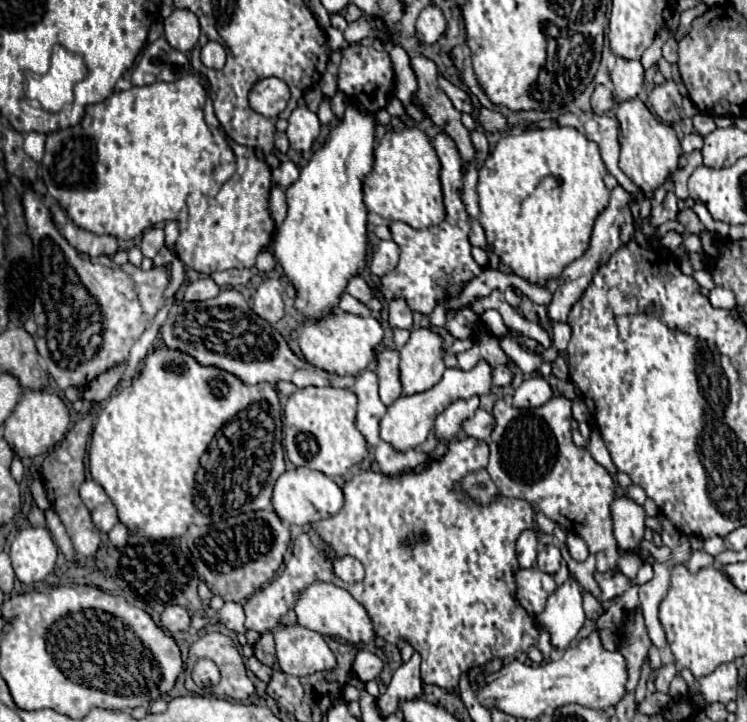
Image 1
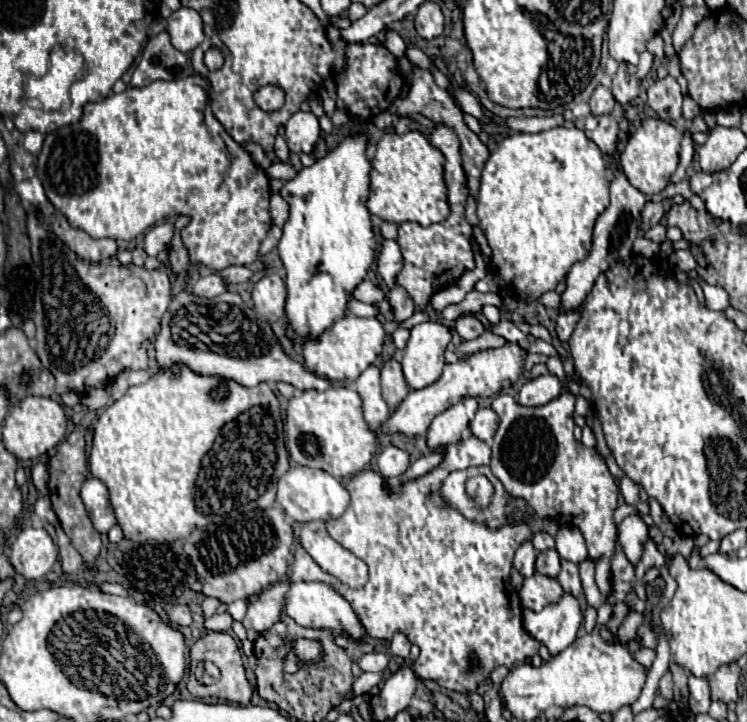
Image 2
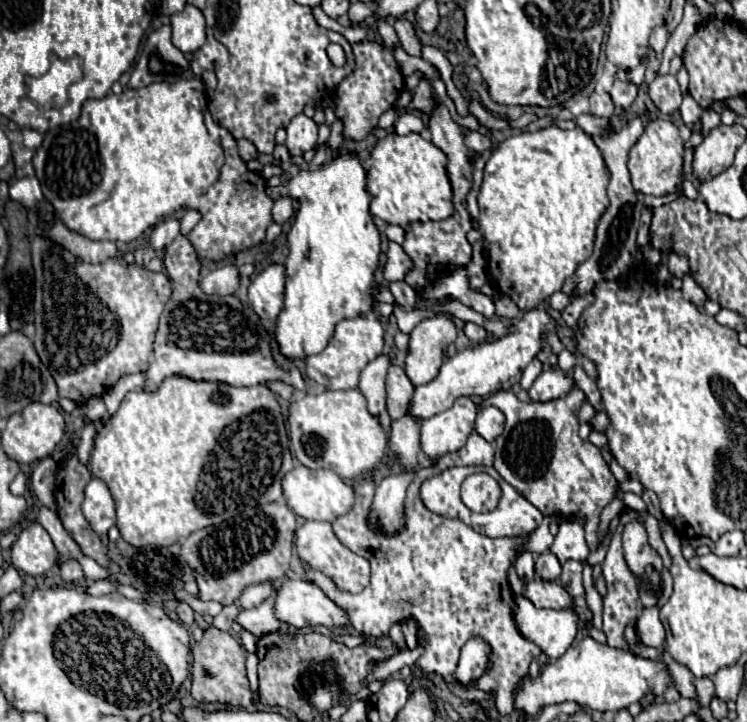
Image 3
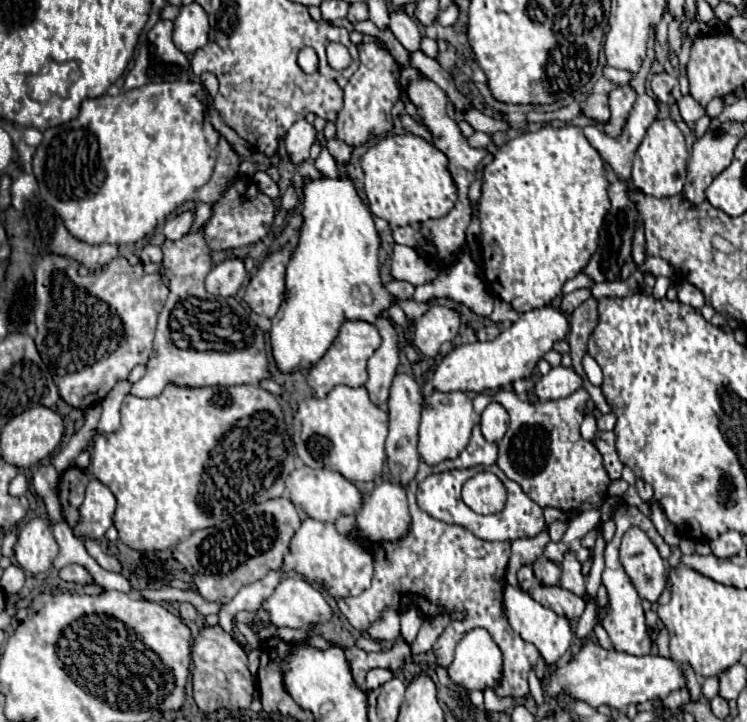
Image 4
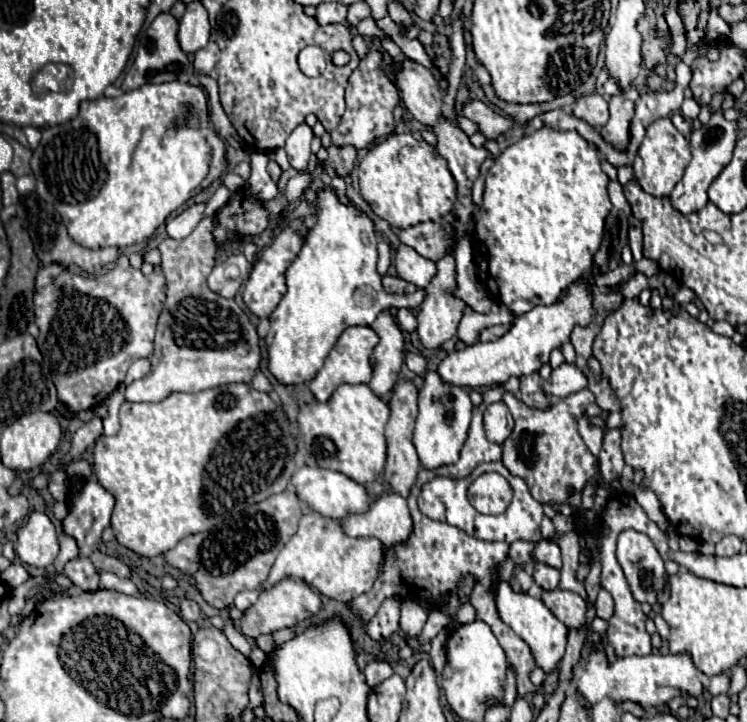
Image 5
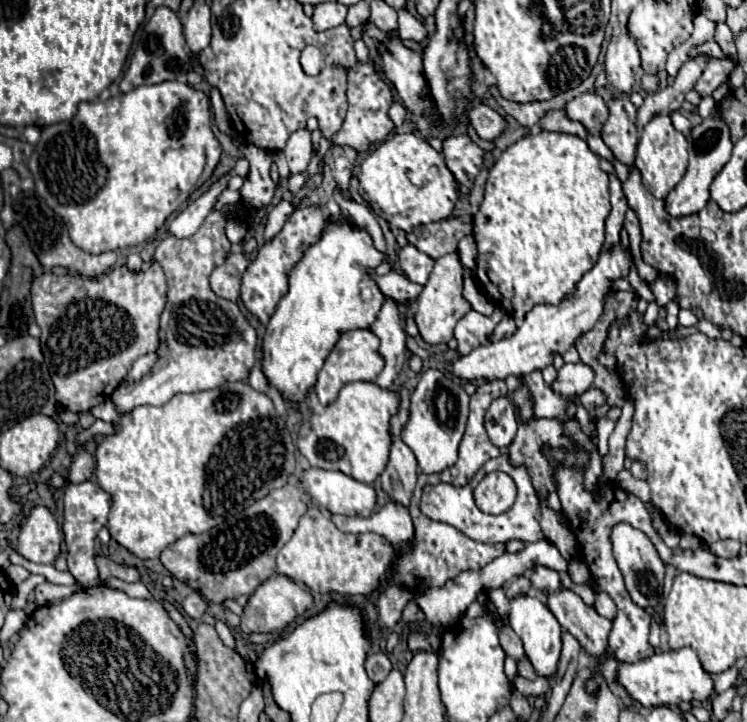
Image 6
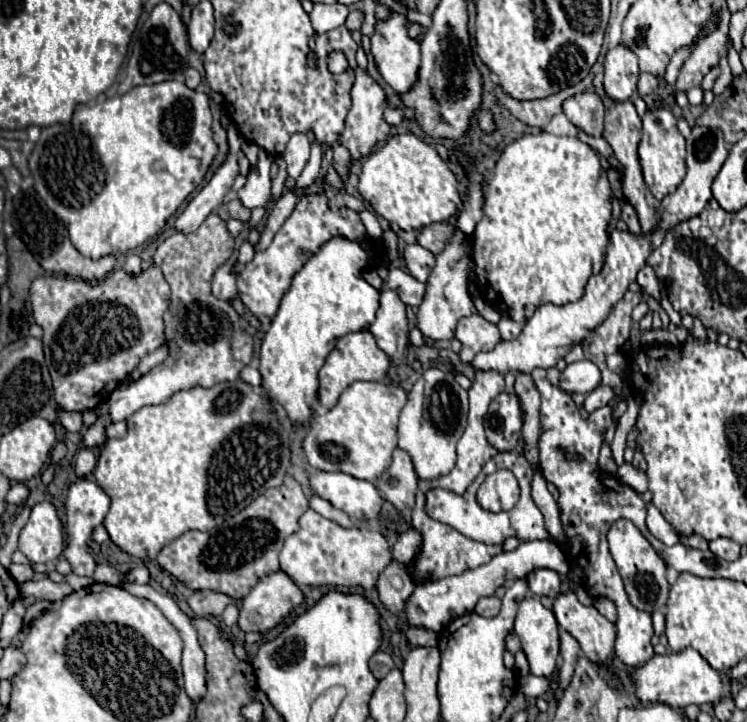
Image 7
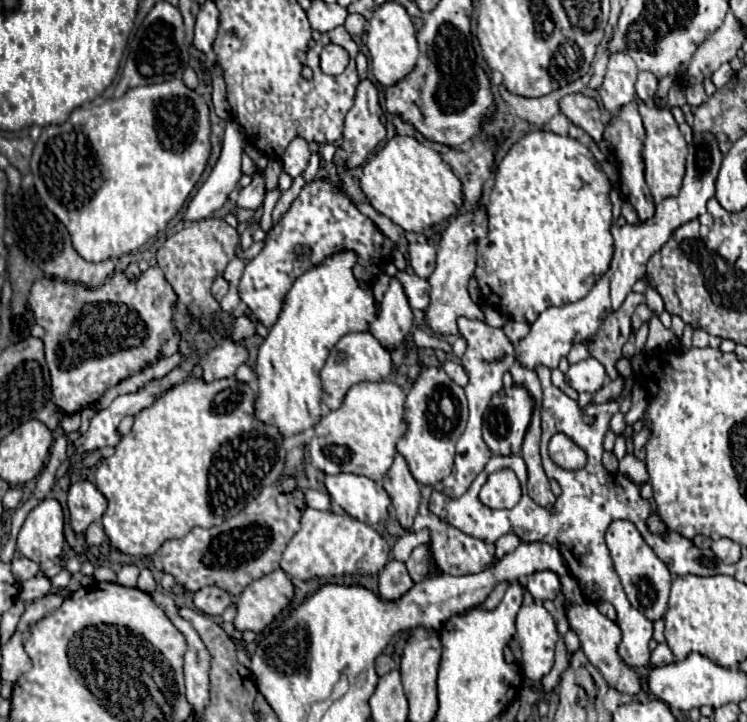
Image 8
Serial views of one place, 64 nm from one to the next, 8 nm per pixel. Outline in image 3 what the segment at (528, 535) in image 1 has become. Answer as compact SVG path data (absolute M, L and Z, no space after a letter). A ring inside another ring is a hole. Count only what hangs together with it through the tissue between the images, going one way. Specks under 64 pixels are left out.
M522 550L518 556L516 556L516 564L514 564L516 572L524 582L532 580L536 574L534 574L534 556L532 552L528 550Z

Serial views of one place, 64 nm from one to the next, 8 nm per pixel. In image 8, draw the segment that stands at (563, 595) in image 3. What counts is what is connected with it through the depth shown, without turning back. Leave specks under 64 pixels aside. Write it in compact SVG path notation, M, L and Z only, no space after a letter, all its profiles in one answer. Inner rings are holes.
M572 604L572 606L564 606L564 616L570 624L570 630L576 632L576 636L580 638L580 646L586 654L586 658L590 660L592 666L598 668L598 672L604 676L604 680L616 688L618 692L624 694L638 694L640 692L640 678L622 662L622 658L618 656L618 642L620 642L620 628L616 622L612 622L610 618L606 618L604 614L598 612L598 608L594 604Z

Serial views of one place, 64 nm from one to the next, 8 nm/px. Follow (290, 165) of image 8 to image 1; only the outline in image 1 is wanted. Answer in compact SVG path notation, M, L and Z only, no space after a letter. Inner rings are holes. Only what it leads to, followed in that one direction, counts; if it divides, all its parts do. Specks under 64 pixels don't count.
M308 106L294 108L288 118L288 130L286 130L290 146L294 150L308 152L318 134L320 134L320 120L316 112L312 112Z

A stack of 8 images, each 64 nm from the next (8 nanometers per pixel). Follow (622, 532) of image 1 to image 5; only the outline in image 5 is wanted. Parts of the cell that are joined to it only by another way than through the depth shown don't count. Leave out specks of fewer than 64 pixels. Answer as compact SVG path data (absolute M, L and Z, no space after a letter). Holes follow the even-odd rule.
M626 530L618 536L616 558L626 574L630 590L638 602L656 604L656 594L664 588L664 560L646 534Z

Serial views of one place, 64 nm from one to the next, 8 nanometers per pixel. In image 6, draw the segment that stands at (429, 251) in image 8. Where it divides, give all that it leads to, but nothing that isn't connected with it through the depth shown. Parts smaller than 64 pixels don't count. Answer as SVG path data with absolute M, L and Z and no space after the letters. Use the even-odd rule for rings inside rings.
M404 246L400 252L398 252L398 262L400 262L400 268L402 268L402 274L416 282L416 284L422 284L428 280L430 272L432 272L432 266L434 266L434 260L422 252L418 252L414 246Z

